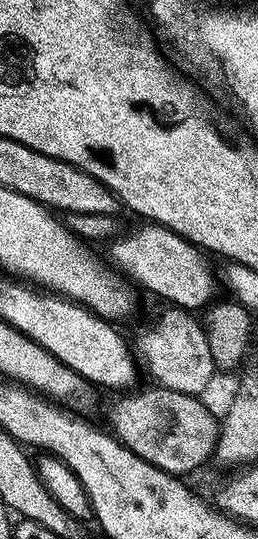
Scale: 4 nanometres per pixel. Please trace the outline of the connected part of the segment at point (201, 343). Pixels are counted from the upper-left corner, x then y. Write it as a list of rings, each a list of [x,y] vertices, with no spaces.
[[[166,306],[133,341],[136,358],[140,366],[156,380],[160,388],[172,389],[181,395],[202,398],[217,366],[209,350],[206,329],[190,311],[176,306]]]

